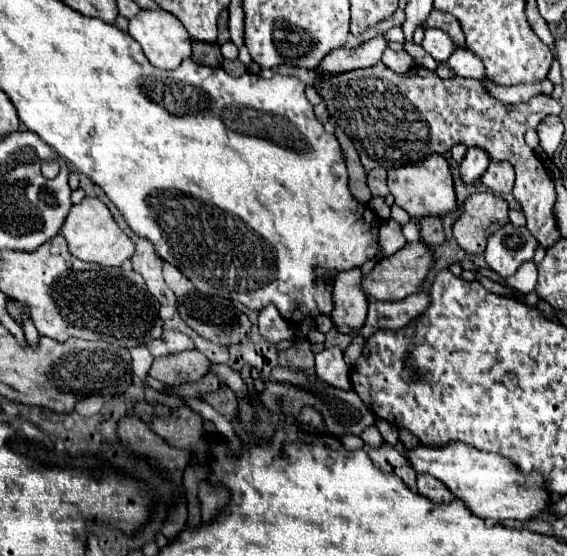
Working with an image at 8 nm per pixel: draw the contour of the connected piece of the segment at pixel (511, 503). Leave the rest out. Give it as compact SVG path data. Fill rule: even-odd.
M449 443L447 447L419 445L409 449L409 463L417 473L429 473L443 481L455 497L463 499L467 507L483 519L529 521L539 513L545 513L551 505L545 477L541 473L519 471L499 453L483 453L463 443Z

